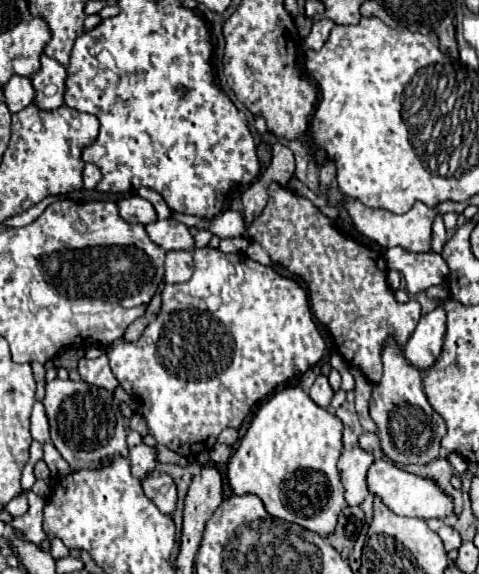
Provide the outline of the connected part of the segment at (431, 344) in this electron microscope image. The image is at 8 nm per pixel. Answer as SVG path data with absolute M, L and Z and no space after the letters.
M437 305L421 317L411 339L405 345L405 357L417 369L429 369L441 353L445 335L445 309Z

